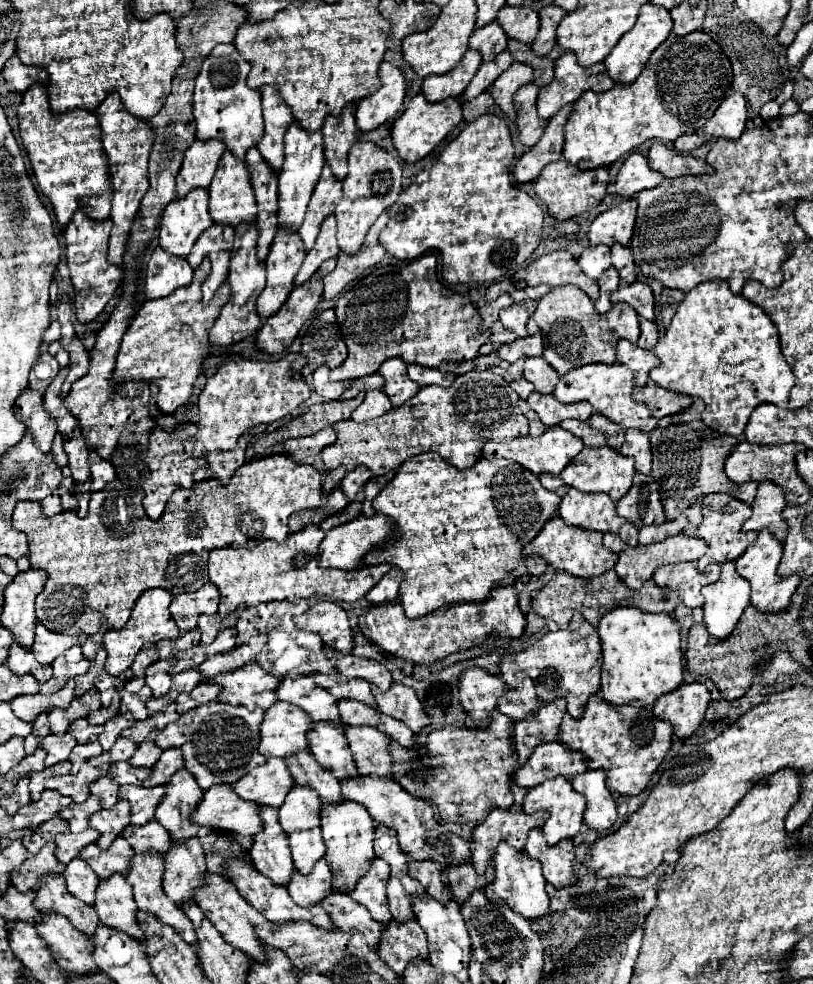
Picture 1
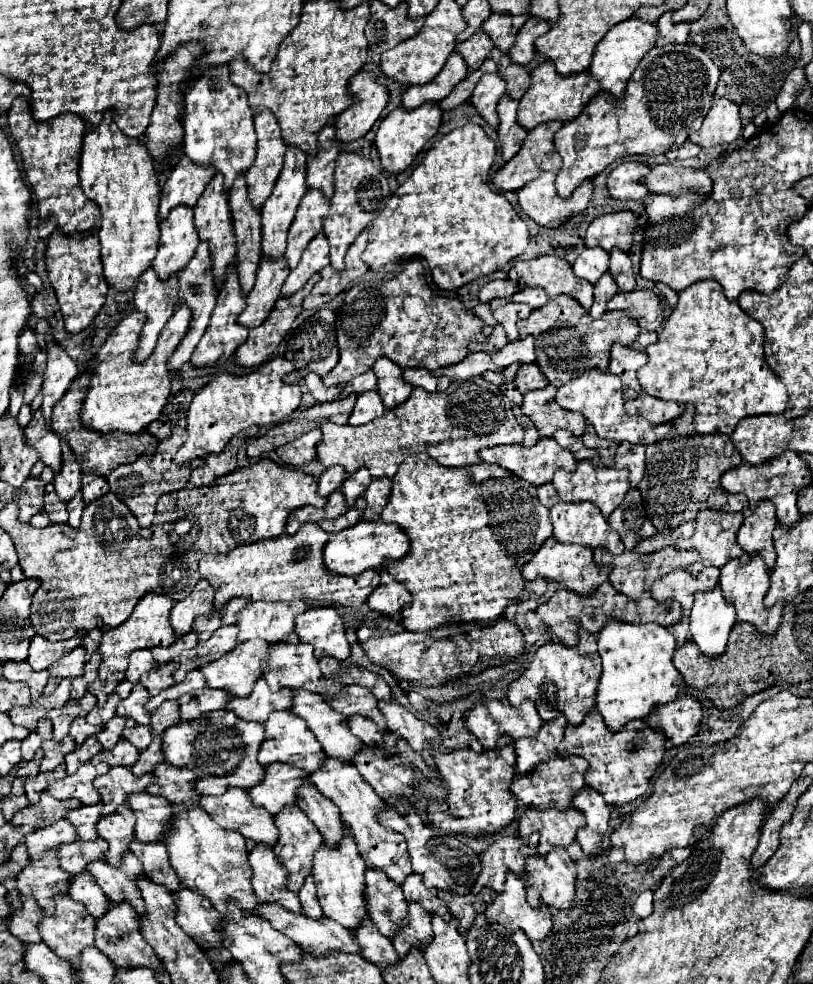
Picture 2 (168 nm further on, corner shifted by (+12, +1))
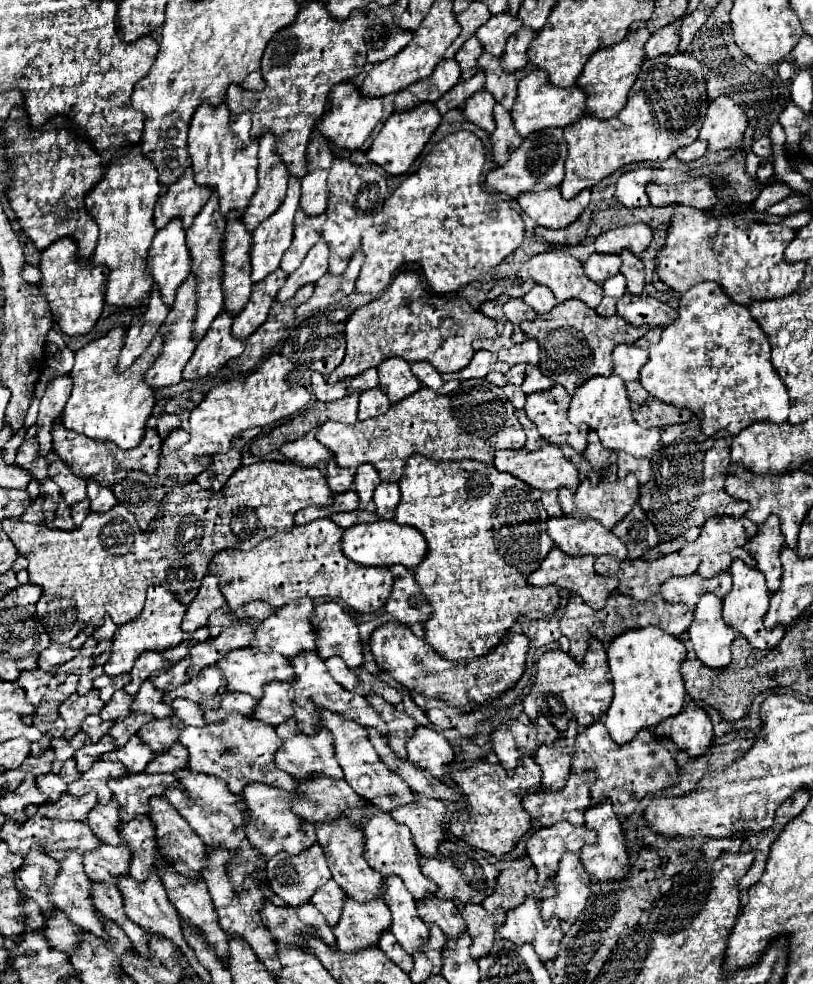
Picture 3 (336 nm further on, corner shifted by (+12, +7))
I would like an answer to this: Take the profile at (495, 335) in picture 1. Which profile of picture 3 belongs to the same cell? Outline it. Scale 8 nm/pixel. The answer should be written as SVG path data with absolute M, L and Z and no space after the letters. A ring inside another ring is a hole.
M497 335L497 337L493 337L493 339L477 339L475 343L473 343L473 347L479 351L479 349L487 349L487 351L493 351L493 353L497 353L501 347L505 347L505 339L501 337L501 335Z

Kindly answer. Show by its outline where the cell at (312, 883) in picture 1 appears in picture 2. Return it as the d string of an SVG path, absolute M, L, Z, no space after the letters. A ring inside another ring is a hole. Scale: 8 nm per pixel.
M311 875L305 877L305 883L303 883L303 887L299 889L297 895L299 895L299 901L301 901L303 913L305 913L307 917L317 919L317 917L323 915L323 911L321 911L321 907L319 907L319 901L317 901L317 893L315 893L315 881L313 881Z

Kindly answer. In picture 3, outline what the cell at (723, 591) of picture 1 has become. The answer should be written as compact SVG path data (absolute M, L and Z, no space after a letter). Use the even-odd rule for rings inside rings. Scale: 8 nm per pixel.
M705 593L695 607L695 619L687 631L695 657L709 669L725 669L731 663L731 643L739 637L737 631L725 627L721 607L721 599Z

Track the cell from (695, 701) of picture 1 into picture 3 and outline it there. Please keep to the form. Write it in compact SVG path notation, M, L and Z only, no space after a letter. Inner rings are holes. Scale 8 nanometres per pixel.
M687 705L677 719L665 719L653 729L653 735L671 739L691 759L705 755L713 745L713 725L707 713L695 705Z

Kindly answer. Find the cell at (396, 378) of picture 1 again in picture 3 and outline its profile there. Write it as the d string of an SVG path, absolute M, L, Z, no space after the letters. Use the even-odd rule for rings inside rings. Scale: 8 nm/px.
M401 357L385 359L379 367L379 387L391 403L397 403L421 389L421 381L411 373L411 365Z

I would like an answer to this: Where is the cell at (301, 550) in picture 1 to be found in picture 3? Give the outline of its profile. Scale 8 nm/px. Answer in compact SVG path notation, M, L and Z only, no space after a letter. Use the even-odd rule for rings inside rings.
M331 519L293 527L293 531L275 533L251 551L225 549L217 553L209 565L209 573L219 577L221 593L231 611L251 601L265 601L271 607L283 607L301 597L331 597L343 601L357 613L373 613L385 605L393 587L389 567L361 567L347 559L341 551L343 529Z

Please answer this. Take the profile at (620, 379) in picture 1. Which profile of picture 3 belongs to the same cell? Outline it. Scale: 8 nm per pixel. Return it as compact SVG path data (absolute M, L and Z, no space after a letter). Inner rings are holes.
M617 375L609 377L593 377L585 381L573 395L569 407L571 423L585 423L589 429L597 431L601 445L611 451L625 451L637 459L649 459L655 451L663 447L661 433L657 429L643 429L631 417L631 401L627 399L623 379Z

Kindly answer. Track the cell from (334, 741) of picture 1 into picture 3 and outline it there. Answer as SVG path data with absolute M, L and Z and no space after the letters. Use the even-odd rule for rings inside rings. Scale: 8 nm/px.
M371 805L365 809L365 821L363 821L363 835L365 835L365 859L367 863L379 871L381 875L397 875L405 881L405 887L417 901L423 901L427 895L435 895L439 889L437 883L427 879L421 873L419 865L419 851L411 841L411 833L405 825L395 823L395 819L389 813L383 813L379 807Z

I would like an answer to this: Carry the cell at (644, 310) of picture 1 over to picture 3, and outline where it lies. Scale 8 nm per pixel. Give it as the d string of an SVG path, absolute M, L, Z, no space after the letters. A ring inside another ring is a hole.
M623 295L621 303L617 303L617 315L621 315L627 323L633 325L651 325L651 327L667 327L677 319L677 311L669 305L649 297L649 295Z

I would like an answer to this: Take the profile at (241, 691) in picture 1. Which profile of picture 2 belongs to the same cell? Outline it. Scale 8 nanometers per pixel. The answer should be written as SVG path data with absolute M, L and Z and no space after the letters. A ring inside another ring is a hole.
M257 679L249 697L231 697L227 707L235 711L241 719L263 723L269 713L277 709L289 709L289 697L293 697L291 689L271 691L265 679Z

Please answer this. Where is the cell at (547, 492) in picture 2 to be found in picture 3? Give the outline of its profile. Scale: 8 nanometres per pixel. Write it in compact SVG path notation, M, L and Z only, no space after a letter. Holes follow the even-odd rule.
M549 491L549 493L543 493L543 507L545 511L551 515L551 517L559 517L563 515L561 507L559 507L559 501L557 501L557 491Z

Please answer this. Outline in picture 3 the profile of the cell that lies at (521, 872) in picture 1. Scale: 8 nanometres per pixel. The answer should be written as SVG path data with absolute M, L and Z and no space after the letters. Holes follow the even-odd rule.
M525 899L521 907L509 911L505 925L497 929L497 939L511 941L517 947L531 943L543 963L557 959L561 937L561 923L557 919L545 921L535 899Z

